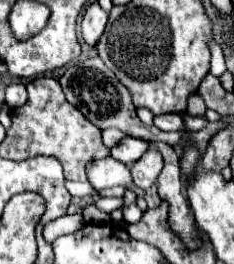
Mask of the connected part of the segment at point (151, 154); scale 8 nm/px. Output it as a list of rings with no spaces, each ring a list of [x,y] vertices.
[[[148,149],[134,165],[132,165],[132,181],[140,189],[148,189],[162,171],[162,155],[156,149]]]

